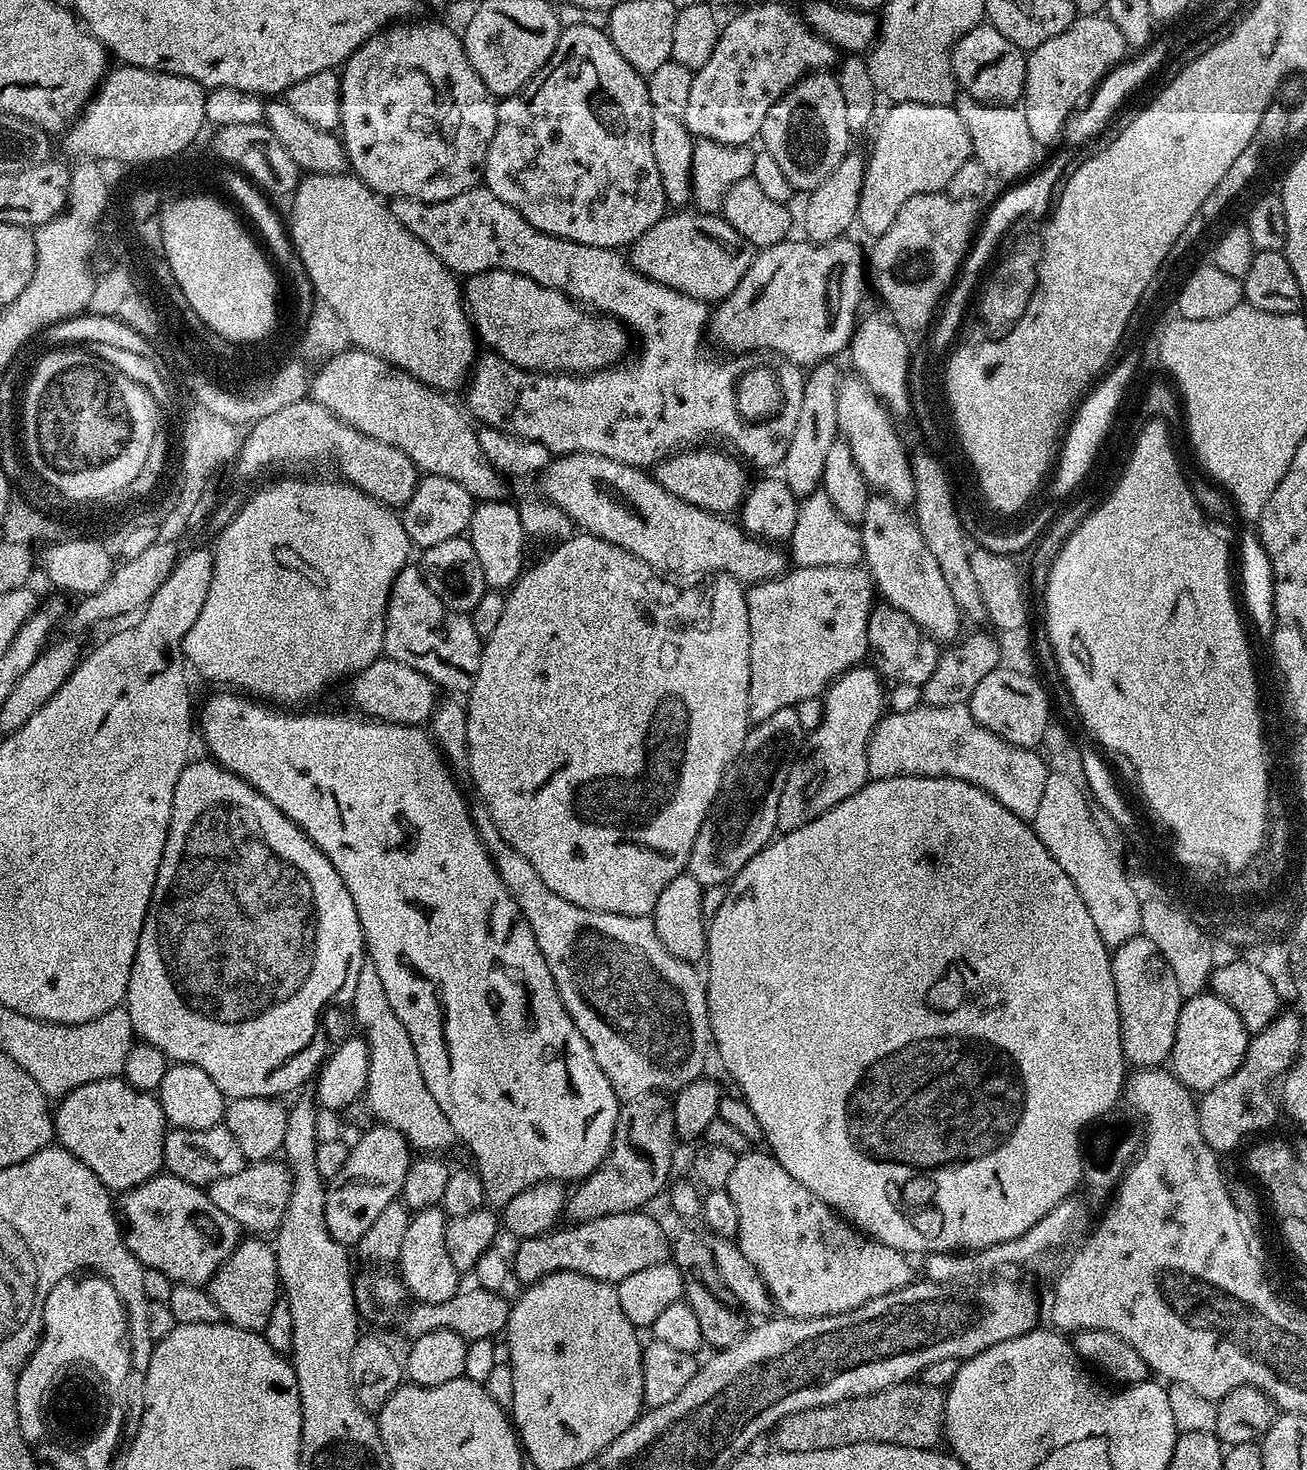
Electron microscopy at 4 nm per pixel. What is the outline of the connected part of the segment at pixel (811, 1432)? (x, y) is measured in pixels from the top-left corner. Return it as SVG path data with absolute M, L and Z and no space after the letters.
M919 1382L892 1384L874 1394L855 1396L836 1404L823 1404L798 1414L786 1414L776 1424L775 1447L782 1452L834 1450L834 1446L850 1446L854 1442L886 1442L911 1448L935 1449L944 1430L944 1397L939 1388Z

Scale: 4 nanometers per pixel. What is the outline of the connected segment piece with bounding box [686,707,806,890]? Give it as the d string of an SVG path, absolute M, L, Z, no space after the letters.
M795 707L778 710L770 718L753 723L738 758L728 765L724 783L708 811L708 817L694 838L687 875L712 890L715 884L727 885L777 835L778 798L786 786L789 765L801 751L806 731Z

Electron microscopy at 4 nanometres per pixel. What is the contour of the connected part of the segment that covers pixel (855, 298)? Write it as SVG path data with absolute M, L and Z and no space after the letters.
M789 238L778 242L769 248L761 248L752 257L752 265L750 270L746 270L746 274L742 276L742 282L738 282L738 286L734 286L725 300L719 301L711 309L710 319L707 331L721 344L727 351L732 354L743 354L746 352L775 352L778 356L785 356L790 362L801 366L815 366L831 361L836 358L840 351L847 349L852 343L852 335L856 332L858 317L861 315L860 303L864 300L864 276L866 280L866 252L859 248L854 241L849 238L841 238L839 240L831 240L825 244L814 244L807 238Z

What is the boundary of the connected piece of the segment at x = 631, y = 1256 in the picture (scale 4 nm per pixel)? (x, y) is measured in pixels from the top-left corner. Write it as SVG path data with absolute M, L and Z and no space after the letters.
M644 1210L606 1214L585 1224L564 1227L557 1227L542 1236L531 1236L515 1245L516 1276L521 1280L521 1285L538 1282L552 1272L577 1272L615 1286L622 1278L630 1278L630 1274L646 1270L646 1266L669 1263L672 1255L668 1235Z

